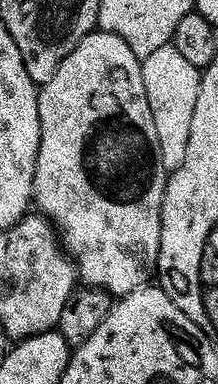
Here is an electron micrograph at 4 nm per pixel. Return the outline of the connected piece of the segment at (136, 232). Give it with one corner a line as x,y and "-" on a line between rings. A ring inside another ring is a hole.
100,31
89,32
81,42
75,44
73,53
57,65
57,73
49,77
49,81
39,87
39,120
41,121
41,137
37,149
37,161
33,173
31,198
34,206
51,220
62,246
70,260
77,268
77,275
86,286
102,287
108,295
118,297
127,295
133,289
144,286
148,282
147,275
154,276
159,262
159,246
161,245
161,205
169,172
161,161
161,149
157,149
157,129
153,125
153,109
149,109
149,97
145,97
145,81
143,65
117,37
117,33

